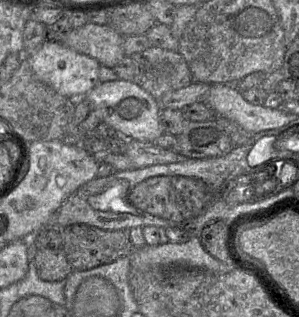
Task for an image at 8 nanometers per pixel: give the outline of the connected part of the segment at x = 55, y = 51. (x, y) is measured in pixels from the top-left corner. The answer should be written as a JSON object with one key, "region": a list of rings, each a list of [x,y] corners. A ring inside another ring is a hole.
{"region":[[[45,41],[34,52],[24,54],[29,55],[30,67],[36,78],[62,96],[82,98],[99,83],[99,62],[67,47],[62,42]]]}

